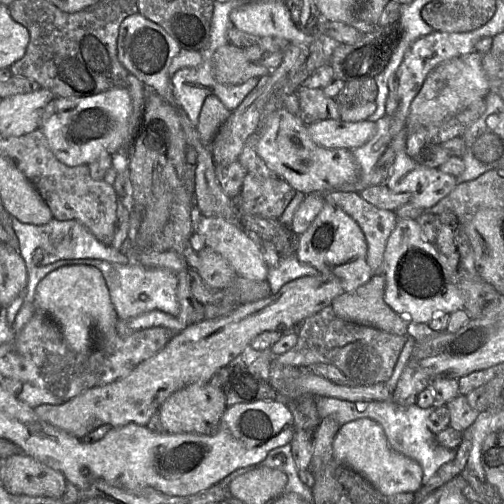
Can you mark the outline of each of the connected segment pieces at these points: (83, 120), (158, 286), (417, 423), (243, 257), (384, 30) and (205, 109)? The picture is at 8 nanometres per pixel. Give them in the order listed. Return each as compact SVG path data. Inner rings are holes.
M118 87L87 97L55 97L45 107L39 128L56 158L68 166L76 166L89 165L102 152L114 155L130 147L137 127L130 94L126 88Z
M31 256L31 265L26 265L28 283L25 289L24 301L33 303L40 281L50 272L67 265L89 265L97 268L102 273L109 289L112 304L119 319L130 319L152 310L160 310L175 317L179 315L180 305L177 298L177 274L163 268L147 268L139 262L120 264L100 259L64 259L45 266L40 266L33 262L33 256ZM141 294L146 294L147 299L141 300Z
M316 396L316 404L321 420L326 417L334 418L342 426L348 422L370 418L378 422L387 437L390 446L403 455L415 460L422 468L422 485L434 476L441 466L455 459L456 450L440 446L435 434L429 430L428 419L437 406L421 408L416 404L403 406L391 401L383 402L352 402L334 397Z
M200 216L199 234L204 236L206 247L225 258L236 274L252 281L267 280L269 267L257 245L245 229L221 217Z
M398 23L388 26L377 26L375 30L363 33L353 45L338 44L331 55L329 65L333 69L334 79L347 82L348 80L374 79L384 72L395 50L402 39L402 29Z
M209 96L205 100L196 127L203 144L211 145L214 142L219 129L231 113L217 97Z

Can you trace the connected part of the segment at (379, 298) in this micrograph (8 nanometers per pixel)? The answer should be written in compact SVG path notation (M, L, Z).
M373 275L364 285L353 292L344 292L332 301L335 314L347 321L373 326L395 335L407 335L410 320L408 317L396 313L384 300L386 279L384 275Z

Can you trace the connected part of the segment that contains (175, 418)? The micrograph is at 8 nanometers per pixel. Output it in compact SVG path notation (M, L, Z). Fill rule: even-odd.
M193 383L171 394L160 406L160 417L169 433L213 434L227 409L226 395L222 387L213 383Z

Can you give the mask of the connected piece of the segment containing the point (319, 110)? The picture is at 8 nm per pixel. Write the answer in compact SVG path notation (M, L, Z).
M300 87L297 94L300 102L300 118L307 126L321 120L341 119L338 102L326 96L323 89Z

